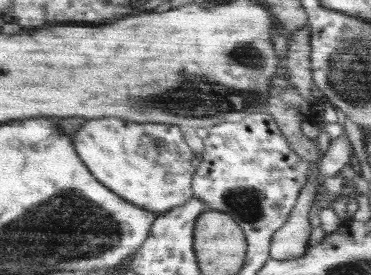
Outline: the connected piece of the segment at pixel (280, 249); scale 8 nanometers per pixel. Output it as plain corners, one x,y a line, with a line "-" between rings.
315,140
317,144
317,151
319,152
319,160
315,163
311,163
311,178
309,182
306,182
303,189
297,197
297,202
293,209
290,210
289,217
283,226
279,227
279,230
273,233
273,238
270,242
270,258
275,259
297,259
303,256
303,253
307,250
309,235
311,234
311,224
309,223
309,211
311,210
314,195
319,186
319,174
317,174
317,168
315,165
321,161
324,156
324,152
320,150
320,144

